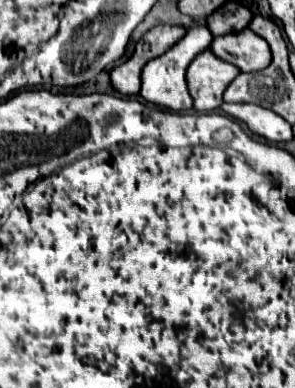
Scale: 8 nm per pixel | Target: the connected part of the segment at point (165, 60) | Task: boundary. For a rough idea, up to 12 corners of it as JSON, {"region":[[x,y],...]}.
{"region":[[190,27],[146,63],[140,95],[192,111],[186,67],[208,49],[208,27]]}

